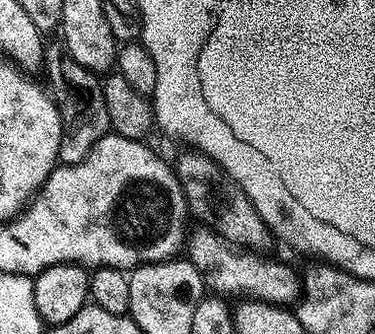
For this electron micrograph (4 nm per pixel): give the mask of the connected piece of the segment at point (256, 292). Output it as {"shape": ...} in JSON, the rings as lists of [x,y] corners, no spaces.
{"shape":[[[203,225],[187,236],[186,258],[202,277],[205,288],[213,296],[229,297],[237,295],[240,301],[255,301],[273,305],[292,305],[298,298],[298,275],[284,263],[276,259],[267,259],[267,254],[251,249],[233,247],[217,231]]]}

